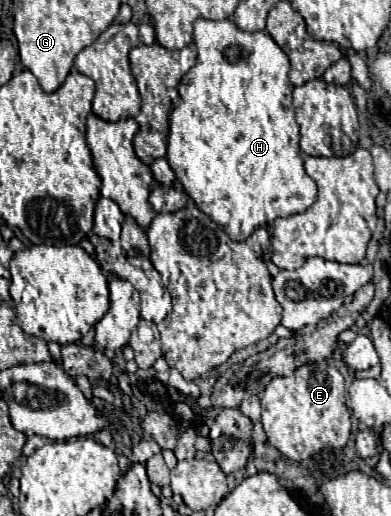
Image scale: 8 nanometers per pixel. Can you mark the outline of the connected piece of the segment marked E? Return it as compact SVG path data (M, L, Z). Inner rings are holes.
M326 361L302 365L290 377L274 377L258 397L262 401L262 425L268 435L268 443L292 461L308 459L312 453L322 449L342 449L350 437L350 411L346 407L344 377Z

